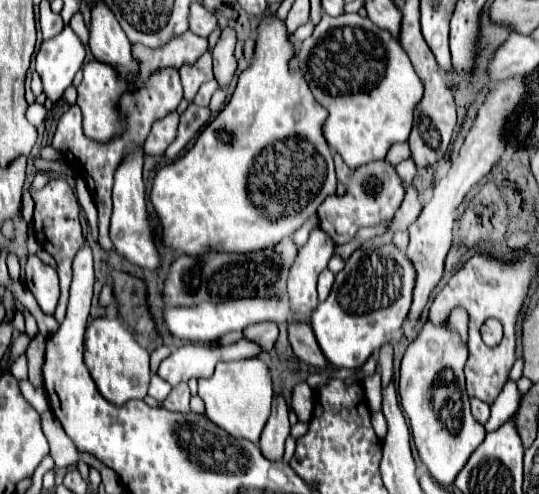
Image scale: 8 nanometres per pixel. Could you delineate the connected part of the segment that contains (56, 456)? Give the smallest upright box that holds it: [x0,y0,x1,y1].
[41,411,83,467]

